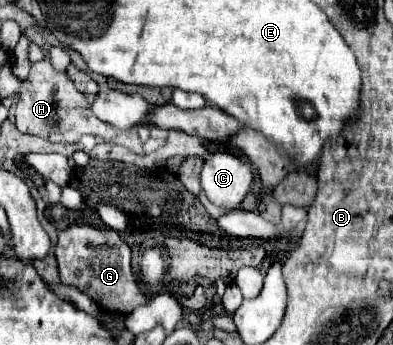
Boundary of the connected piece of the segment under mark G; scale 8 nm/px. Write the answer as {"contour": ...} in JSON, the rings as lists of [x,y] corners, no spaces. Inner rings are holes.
{"contour":[[[82,225],[68,227],[58,233],[56,245],[56,261],[60,267],[60,279],[66,285],[78,287],[82,293],[90,295],[102,309],[118,311],[122,315],[130,313],[134,307],[144,305],[148,299],[138,289],[130,267],[130,247],[118,237],[118,233],[110,228],[97,229]],[[102,249],[116,249],[112,255],[104,255]]]}

